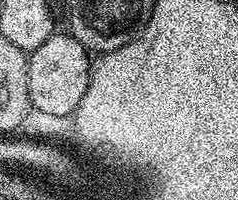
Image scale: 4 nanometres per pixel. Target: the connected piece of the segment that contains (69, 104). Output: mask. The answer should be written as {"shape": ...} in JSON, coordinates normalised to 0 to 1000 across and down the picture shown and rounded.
{"shape":[[[235,165],[189,205],[151,255],[126,260],[113,300],[113,400],[122,405],[122,485],[130,530],[181,575],[218,575],[231,595],[311,580],[340,485],[357,485],[357,445],[391,385],[391,295],[361,235],[345,235],[294,165]]]}

